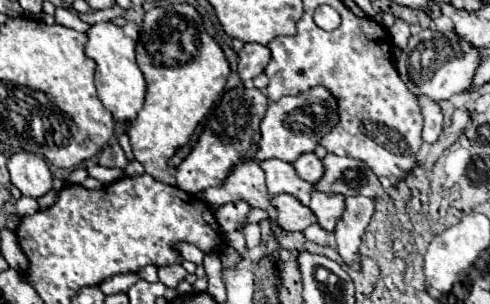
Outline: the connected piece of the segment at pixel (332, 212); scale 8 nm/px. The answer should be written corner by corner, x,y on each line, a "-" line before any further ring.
313,191
309,207
319,219
319,225
327,231
333,231
337,221
341,219
345,211
345,195
341,193
323,193
323,191

